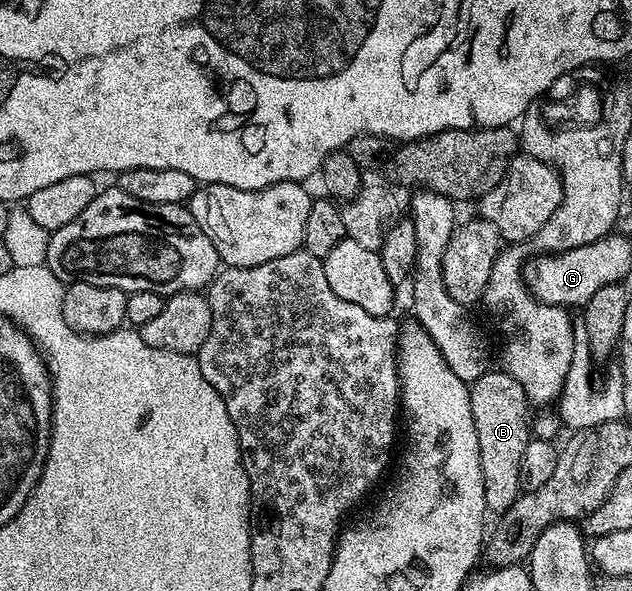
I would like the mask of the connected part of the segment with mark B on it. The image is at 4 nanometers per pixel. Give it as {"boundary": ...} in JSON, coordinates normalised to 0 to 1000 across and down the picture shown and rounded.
{"boundary":[[[780,623],[764,633],[755,646],[745,648],[744,697],[750,704],[750,731],[756,731],[756,772],[763,778],[763,826],[766,853],[774,865],[796,866],[810,858],[823,841],[823,794],[826,792],[826,765],[832,765],[832,751],[839,739],[839,682],[826,650],[813,643],[813,636],[797,631],[796,624]]]}

